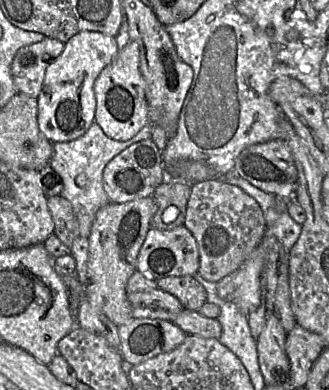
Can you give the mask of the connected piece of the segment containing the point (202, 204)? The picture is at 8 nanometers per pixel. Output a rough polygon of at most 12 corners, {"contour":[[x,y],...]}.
{"contour":[[221,178],[191,185],[184,226],[198,273],[239,269],[266,230],[257,201]]}

